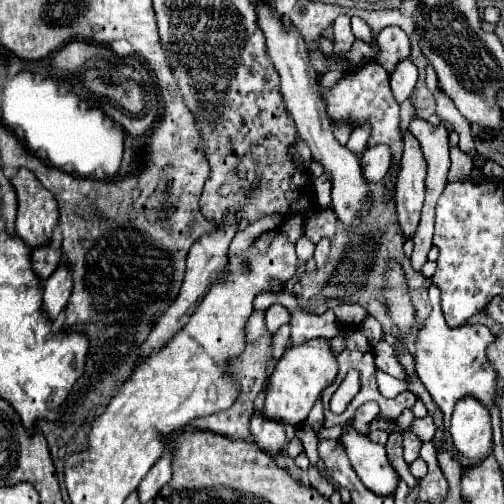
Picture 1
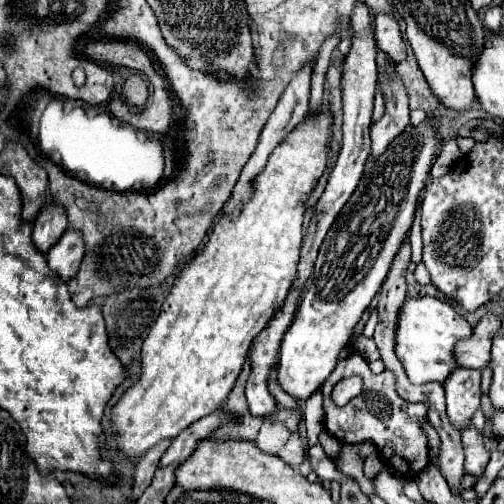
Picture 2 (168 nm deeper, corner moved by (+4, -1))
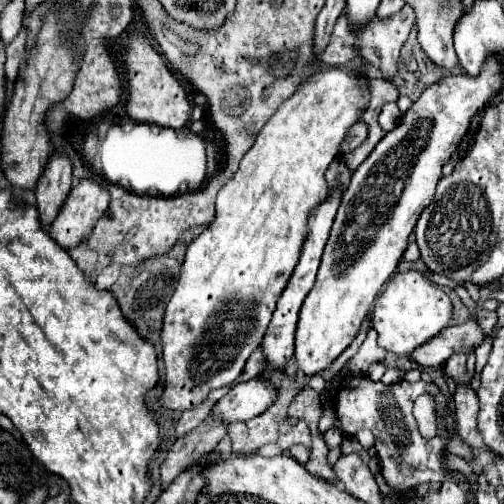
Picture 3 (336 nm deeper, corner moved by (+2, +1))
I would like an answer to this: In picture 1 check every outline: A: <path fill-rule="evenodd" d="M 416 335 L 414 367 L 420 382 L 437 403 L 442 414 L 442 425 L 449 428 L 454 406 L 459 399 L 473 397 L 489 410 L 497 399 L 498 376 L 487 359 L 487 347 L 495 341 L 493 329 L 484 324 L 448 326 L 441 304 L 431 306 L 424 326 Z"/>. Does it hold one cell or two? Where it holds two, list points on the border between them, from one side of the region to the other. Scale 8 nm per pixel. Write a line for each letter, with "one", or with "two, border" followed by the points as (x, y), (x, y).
A: one

